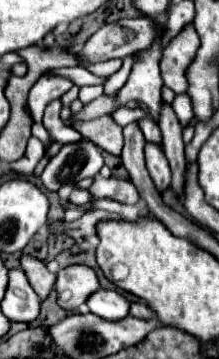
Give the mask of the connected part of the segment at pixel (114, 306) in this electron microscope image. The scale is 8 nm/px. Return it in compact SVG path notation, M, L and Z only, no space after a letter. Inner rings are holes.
M97 290L87 300L89 310L103 320L121 320L129 314L129 302L115 290Z

